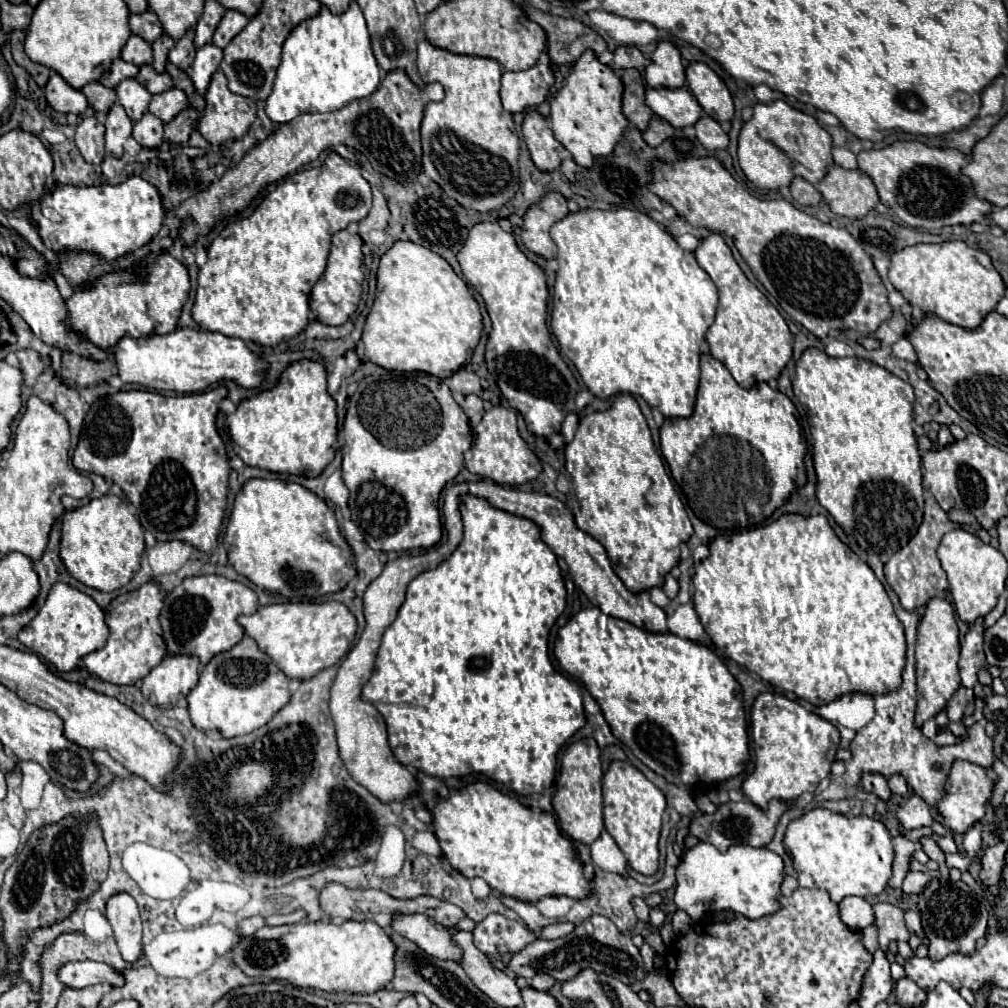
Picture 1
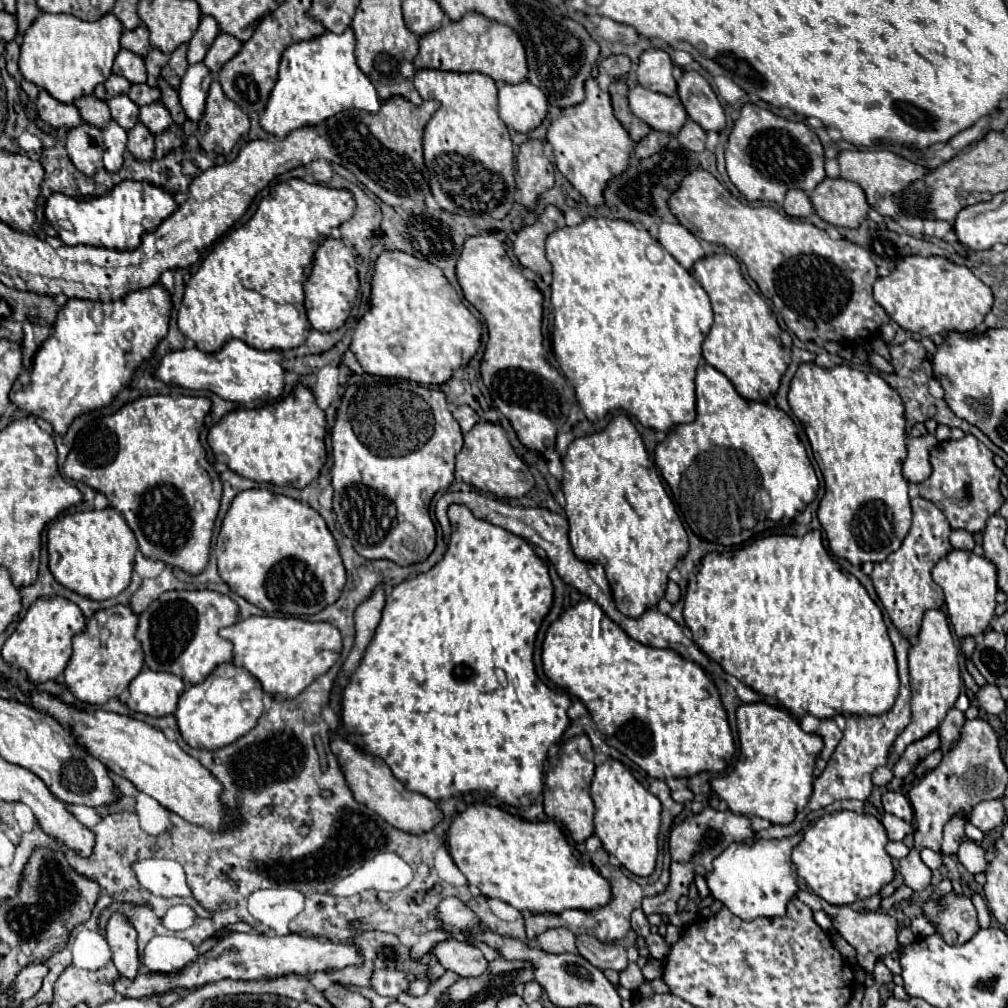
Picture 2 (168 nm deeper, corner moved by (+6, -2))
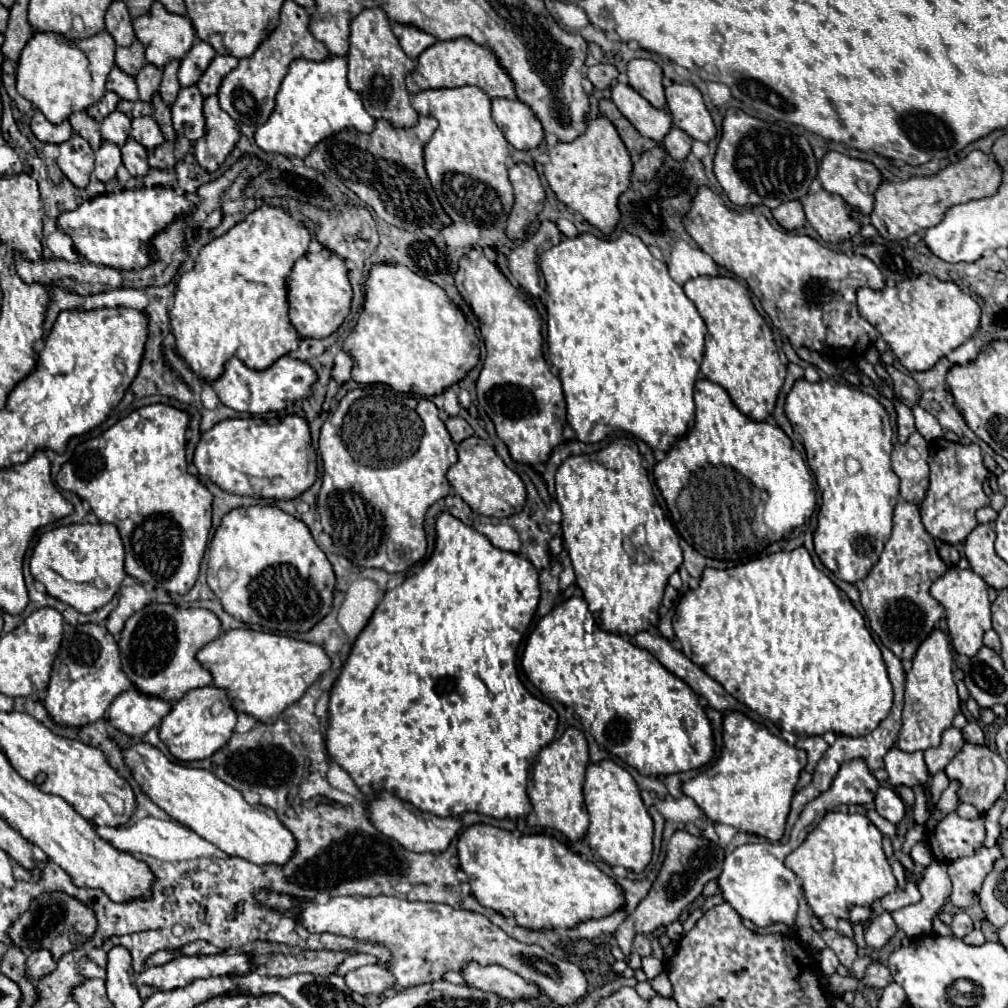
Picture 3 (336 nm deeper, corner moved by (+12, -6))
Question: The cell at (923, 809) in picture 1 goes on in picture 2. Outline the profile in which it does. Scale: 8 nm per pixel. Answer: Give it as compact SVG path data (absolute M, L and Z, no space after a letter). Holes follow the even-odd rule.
M889 790L889 792L883 794L881 800L883 800L885 812L889 812L889 814L905 820L905 822L911 822L913 820L913 808L911 808L911 802L907 800L905 794Z

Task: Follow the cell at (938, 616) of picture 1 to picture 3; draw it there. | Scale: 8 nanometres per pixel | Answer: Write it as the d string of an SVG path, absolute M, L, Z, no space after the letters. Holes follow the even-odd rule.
M935 628L917 648L913 666L905 674L903 728L898 734L897 746L905 752L933 748L941 742L941 732L951 726L960 711L961 700L953 682L953 654L947 634Z

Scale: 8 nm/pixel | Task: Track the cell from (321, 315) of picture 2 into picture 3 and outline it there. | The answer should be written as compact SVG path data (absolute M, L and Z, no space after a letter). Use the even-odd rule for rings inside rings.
M323 248L317 254L305 254L293 266L291 278L287 282L289 318L303 338L325 338L333 334L349 314L353 290L347 278L345 262Z

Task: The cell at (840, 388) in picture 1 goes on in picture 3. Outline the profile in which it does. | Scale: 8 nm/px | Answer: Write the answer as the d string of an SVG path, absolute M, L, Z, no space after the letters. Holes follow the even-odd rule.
M801 378L787 394L785 414L793 430L803 438L807 464L813 470L821 490L823 502L817 516L819 524L815 530L815 552L837 578L855 584L869 574L893 532L893 508L899 498L899 478L891 468L893 430L889 412L883 404L879 404L879 400L849 384L837 384L833 380L813 384Z

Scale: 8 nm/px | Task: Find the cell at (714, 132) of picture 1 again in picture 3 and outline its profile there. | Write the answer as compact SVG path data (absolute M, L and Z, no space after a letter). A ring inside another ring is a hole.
M671 128L671 132L665 136L663 140L667 152L675 158L675 160L685 160L691 152L691 144L693 144L693 138L689 134L685 134L683 130L679 128Z

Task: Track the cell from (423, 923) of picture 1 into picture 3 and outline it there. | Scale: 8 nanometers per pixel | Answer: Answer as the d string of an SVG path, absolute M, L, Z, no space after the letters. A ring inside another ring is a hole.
M471 960L469 964L465 964L465 968L461 968L461 976L469 986L475 986L485 992L497 992L501 998L511 1002L519 998L531 1000L539 996L537 986L525 982L521 976L501 966L481 966Z

